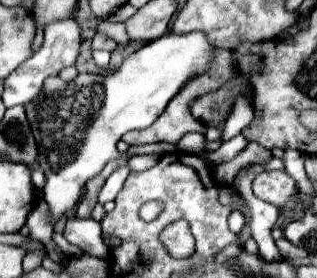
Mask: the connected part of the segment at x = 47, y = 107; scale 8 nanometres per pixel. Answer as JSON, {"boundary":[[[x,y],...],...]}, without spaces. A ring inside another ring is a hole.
{"boundary":[[[167,33],[141,49],[133,51],[129,57],[123,59],[121,67],[107,75],[93,75],[93,73],[79,73],[75,81],[65,83],[61,77],[49,77],[43,85],[41,97],[35,101],[29,101],[25,105],[25,113],[31,125],[31,131],[37,139],[39,147],[39,165],[47,177],[47,183],[43,187],[45,203],[49,205],[51,223],[55,225],[63,215],[69,215],[79,199],[83,197],[85,183],[101,173],[101,169],[122,156],[115,151],[117,141],[127,133],[135,129],[147,129],[167,107],[167,103],[177,95],[177,91],[195,75],[201,75],[209,61],[213,59],[213,45],[207,43],[207,37],[203,33],[187,33],[187,35],[173,35]]]}

